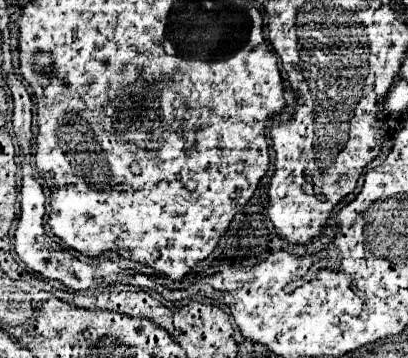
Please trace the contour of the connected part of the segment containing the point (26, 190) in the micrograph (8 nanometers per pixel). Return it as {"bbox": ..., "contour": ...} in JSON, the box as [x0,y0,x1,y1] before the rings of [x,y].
{"bbox":[16,174,136,290],"contour":[[[24,174],[22,178],[22,200],[20,200],[20,222],[16,228],[16,254],[20,260],[34,272],[42,274],[44,278],[58,280],[64,286],[72,290],[84,290],[84,288],[106,288],[114,284],[128,284],[128,274],[136,274],[128,268],[122,268],[114,260],[100,260],[100,262],[82,262],[74,258],[68,250],[64,250],[58,242],[54,242],[50,236],[44,232],[44,190],[42,186],[34,180],[32,174]]]}

